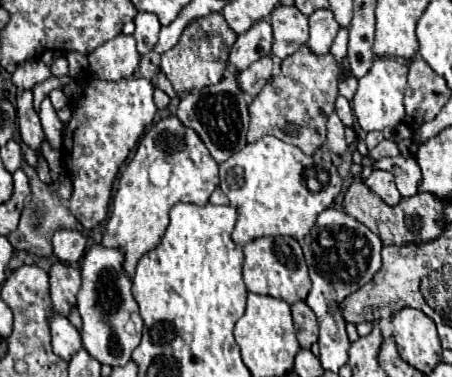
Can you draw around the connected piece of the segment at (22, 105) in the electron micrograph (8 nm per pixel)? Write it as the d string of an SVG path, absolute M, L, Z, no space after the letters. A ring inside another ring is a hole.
M26 89L18 95L18 103L16 103L16 109L18 109L18 119L20 119L20 135L22 135L22 141L32 147L32 149L40 149L40 143L42 139L42 127L40 127L40 119L32 107L32 89Z

